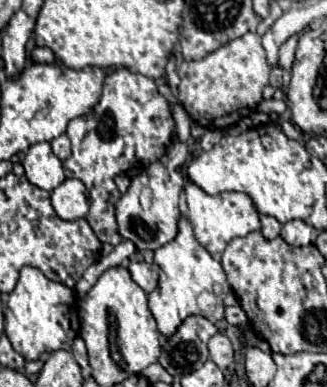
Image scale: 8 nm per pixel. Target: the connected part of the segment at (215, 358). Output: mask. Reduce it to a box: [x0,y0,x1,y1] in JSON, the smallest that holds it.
[209,333,233,371]

